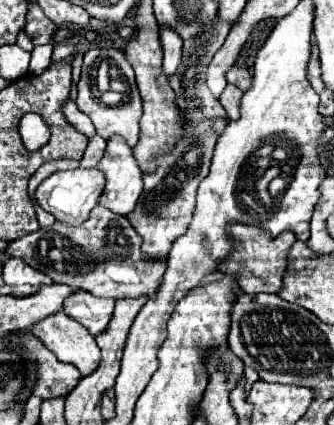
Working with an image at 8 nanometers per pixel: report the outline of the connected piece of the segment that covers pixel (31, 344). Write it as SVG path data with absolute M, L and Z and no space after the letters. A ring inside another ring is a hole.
M24 334L22 336L22 344L24 348L36 356L38 360L38 382L34 388L34 394L42 400L48 398L66 398L78 384L78 380L82 378L82 374L78 372L78 368L60 362L48 348L44 348L44 344L34 338L32 334Z

